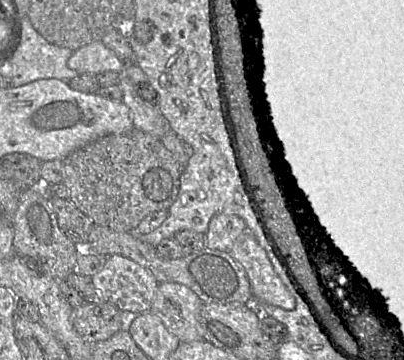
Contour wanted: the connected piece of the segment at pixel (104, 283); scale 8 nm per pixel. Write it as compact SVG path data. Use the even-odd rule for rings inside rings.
M111 255L104 258L102 268L91 277L91 282L96 291L105 300L105 303L112 304L119 311L133 313L150 311L157 285L159 284L145 268L120 255Z

